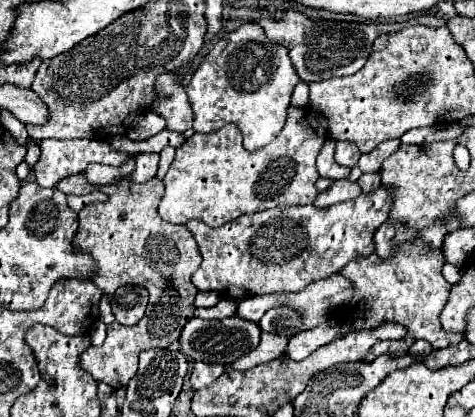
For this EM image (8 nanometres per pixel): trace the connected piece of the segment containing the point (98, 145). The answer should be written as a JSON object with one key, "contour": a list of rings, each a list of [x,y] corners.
{"contour":[[[44,139],[40,141],[40,161],[34,165],[34,175],[36,175],[36,183],[40,187],[54,187],[62,177],[66,175],[74,175],[78,171],[84,171],[90,163],[104,163],[104,165],[122,165],[122,161],[126,161],[126,153],[118,153],[112,151],[108,147],[108,143],[104,141],[94,141],[94,139]]]}

